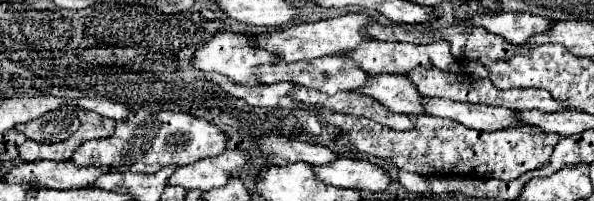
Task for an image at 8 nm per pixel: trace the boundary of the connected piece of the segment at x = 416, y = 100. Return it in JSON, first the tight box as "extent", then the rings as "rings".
{"extent":[357,74,427,114],"rings":[[[377,74],[371,76],[371,84],[365,84],[357,92],[379,100],[391,112],[427,114],[423,108],[423,94],[411,80],[407,80],[407,76]]]}

